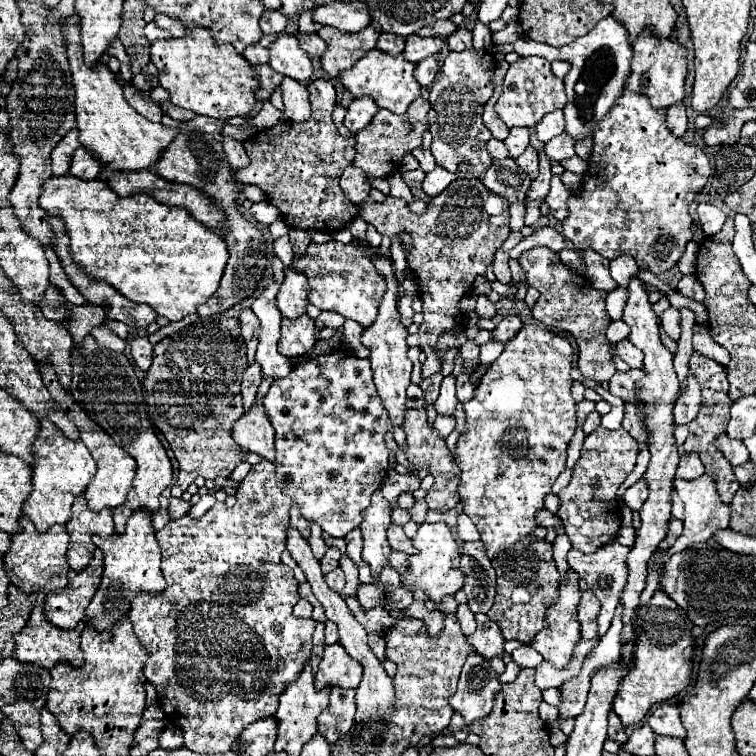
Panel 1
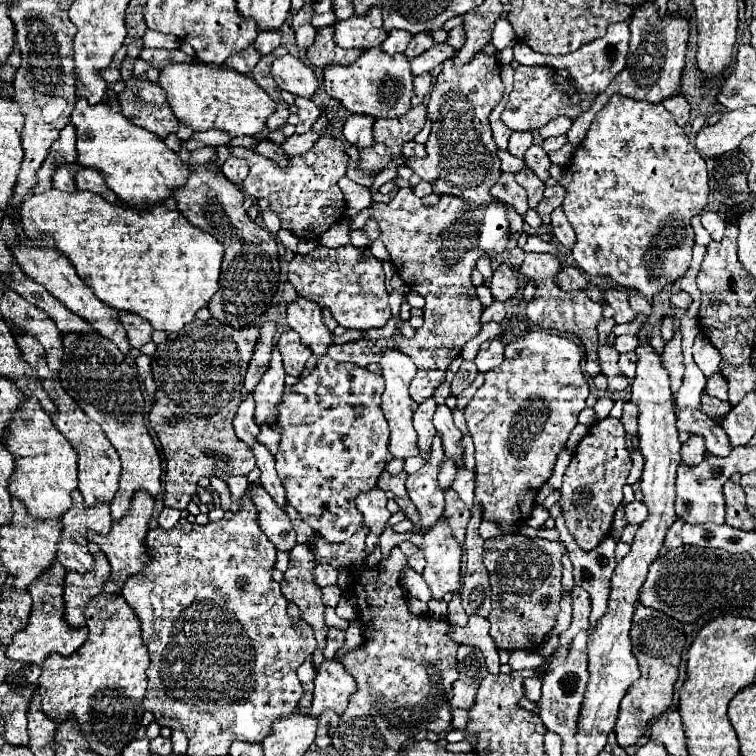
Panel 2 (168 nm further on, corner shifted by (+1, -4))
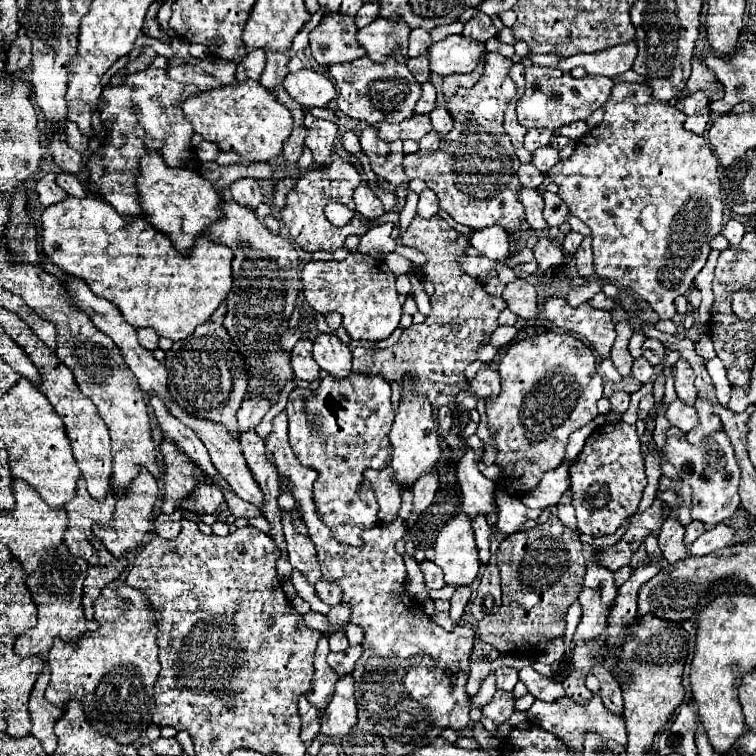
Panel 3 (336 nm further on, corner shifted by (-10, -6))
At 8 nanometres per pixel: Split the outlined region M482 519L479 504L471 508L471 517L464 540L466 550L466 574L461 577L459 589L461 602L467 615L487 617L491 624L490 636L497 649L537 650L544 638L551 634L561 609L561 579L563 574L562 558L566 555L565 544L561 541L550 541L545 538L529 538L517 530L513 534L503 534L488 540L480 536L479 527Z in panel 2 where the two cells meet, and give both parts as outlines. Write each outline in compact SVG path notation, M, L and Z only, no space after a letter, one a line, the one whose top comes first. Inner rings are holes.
M475 503L471 508L471 517L463 542L466 550L466 574L461 577L459 593L467 615L488 617L491 611L491 584L489 572L483 564L485 540L479 532L481 522L481 508Z
M517 530L513 534L503 534L485 540L483 564L489 572L491 584L491 611L487 619L491 624L490 636L497 649L537 650L544 638L551 634L561 609L562 558L566 555L565 544L545 538L529 538Z

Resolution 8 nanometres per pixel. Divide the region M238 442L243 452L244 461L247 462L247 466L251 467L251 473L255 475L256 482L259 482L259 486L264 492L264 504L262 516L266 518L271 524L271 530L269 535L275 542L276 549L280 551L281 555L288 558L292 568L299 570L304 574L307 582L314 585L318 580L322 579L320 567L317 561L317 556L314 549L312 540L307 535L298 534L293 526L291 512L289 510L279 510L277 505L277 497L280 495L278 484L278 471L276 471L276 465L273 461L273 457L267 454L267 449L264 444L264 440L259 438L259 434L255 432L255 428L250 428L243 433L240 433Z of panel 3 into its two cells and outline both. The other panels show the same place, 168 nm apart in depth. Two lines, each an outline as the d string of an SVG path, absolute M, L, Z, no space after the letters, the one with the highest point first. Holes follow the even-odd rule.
M250 428L240 433L238 442L243 452L244 461L251 467L251 473L255 475L256 482L264 492L264 504L262 516L271 524L269 535L275 542L276 549L281 555L286 553L286 542L281 522L281 511L277 505L277 497L280 495L278 484L278 471L273 457L267 454L264 440L259 438L255 428Z
M281 511L281 522L286 542L285 558L288 558L292 568L304 574L307 582L314 585L322 579L320 567L312 540L307 535L298 534L293 526L291 512Z

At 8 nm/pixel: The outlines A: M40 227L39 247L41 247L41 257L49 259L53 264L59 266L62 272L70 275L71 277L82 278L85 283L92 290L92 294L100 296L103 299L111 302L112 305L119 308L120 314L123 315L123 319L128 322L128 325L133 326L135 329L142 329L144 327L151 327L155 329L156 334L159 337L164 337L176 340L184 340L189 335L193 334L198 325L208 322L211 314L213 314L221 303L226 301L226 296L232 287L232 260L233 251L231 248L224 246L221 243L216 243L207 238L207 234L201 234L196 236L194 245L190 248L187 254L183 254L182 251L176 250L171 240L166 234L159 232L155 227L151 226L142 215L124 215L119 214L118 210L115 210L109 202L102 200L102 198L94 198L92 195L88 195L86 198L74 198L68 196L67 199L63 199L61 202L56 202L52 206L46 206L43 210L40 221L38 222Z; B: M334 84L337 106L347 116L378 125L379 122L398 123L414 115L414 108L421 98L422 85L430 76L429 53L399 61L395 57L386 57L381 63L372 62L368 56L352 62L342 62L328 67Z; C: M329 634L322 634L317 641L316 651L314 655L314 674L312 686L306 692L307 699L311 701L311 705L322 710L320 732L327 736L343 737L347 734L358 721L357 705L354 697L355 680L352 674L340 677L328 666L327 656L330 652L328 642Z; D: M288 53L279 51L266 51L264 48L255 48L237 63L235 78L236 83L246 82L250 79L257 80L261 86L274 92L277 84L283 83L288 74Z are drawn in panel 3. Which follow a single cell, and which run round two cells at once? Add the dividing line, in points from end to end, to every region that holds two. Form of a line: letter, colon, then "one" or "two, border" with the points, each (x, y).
A: one
B: two, border (407, 61), (408, 69), (421, 85)
C: two, border (340, 677), (331, 694), (323, 710)
D: two, border (266, 51), (265, 63), (258, 80)

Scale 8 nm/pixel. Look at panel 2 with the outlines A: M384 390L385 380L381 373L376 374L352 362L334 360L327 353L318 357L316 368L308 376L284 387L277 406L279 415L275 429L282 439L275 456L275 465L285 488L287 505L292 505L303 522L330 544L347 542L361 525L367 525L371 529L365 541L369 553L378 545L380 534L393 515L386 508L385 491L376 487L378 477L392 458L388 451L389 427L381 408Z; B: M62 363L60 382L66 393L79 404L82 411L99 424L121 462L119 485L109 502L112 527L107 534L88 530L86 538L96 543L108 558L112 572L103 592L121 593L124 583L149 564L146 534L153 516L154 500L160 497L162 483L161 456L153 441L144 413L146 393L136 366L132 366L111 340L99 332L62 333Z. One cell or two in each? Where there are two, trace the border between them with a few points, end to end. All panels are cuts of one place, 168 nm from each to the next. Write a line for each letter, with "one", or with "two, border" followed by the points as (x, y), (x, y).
A: two, border (375, 487), (363, 490), (355, 498), (356, 507), (362, 517), (363, 524)
B: two, border (155, 497), (145, 489), (138, 489), (131, 496), (128, 509), (123, 516), (113, 521)

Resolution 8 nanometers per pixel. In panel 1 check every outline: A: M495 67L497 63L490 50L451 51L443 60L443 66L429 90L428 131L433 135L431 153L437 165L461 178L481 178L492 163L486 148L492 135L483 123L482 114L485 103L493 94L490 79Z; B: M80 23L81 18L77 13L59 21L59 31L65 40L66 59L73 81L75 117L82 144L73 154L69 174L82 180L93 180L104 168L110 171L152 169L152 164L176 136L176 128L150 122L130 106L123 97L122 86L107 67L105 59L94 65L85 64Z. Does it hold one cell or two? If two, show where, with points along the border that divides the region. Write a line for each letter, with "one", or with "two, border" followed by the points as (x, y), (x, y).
A: one
B: two, border (81, 145), (86, 147), (105, 167)

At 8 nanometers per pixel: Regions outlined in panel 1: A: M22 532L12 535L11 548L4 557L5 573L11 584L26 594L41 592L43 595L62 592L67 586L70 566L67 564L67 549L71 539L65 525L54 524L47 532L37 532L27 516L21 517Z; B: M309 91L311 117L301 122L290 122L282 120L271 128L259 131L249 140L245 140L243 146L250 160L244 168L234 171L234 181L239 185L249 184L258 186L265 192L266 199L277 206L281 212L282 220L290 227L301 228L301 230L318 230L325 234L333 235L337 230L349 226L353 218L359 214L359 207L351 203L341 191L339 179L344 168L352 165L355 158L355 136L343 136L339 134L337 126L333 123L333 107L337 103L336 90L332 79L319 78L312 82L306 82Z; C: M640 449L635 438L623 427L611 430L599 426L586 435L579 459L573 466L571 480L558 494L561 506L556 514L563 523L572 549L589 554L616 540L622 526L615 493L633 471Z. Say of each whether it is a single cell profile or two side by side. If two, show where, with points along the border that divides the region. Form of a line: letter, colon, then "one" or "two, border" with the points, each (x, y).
A: one
B: one
C: one

